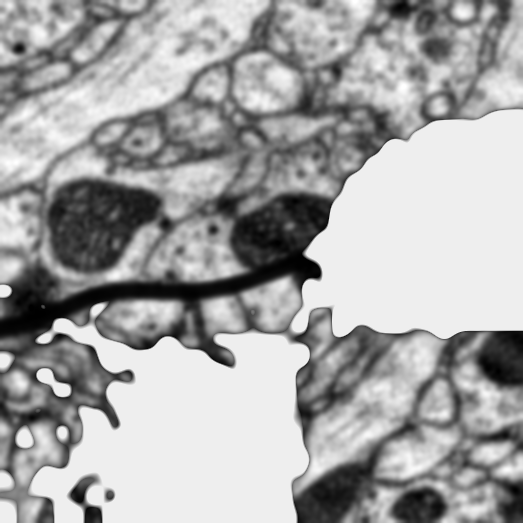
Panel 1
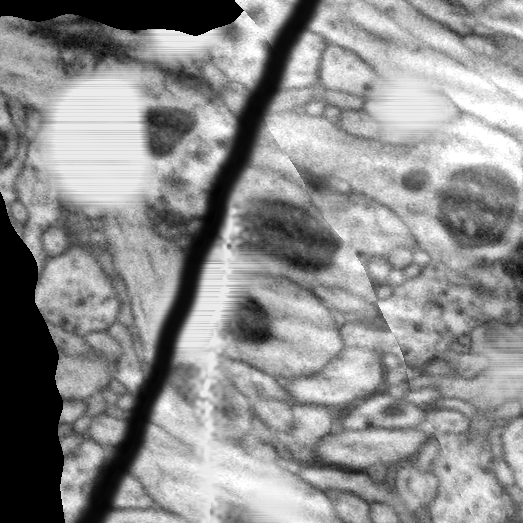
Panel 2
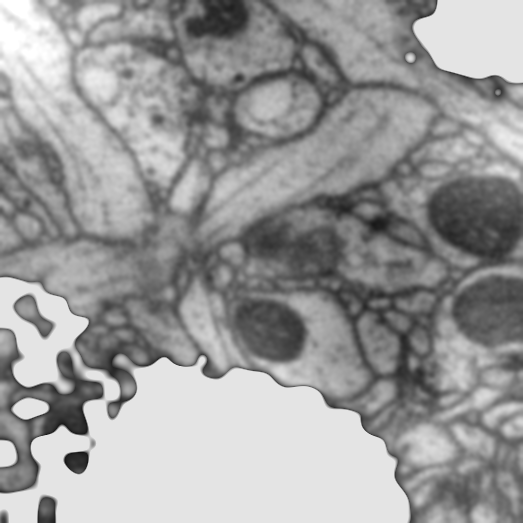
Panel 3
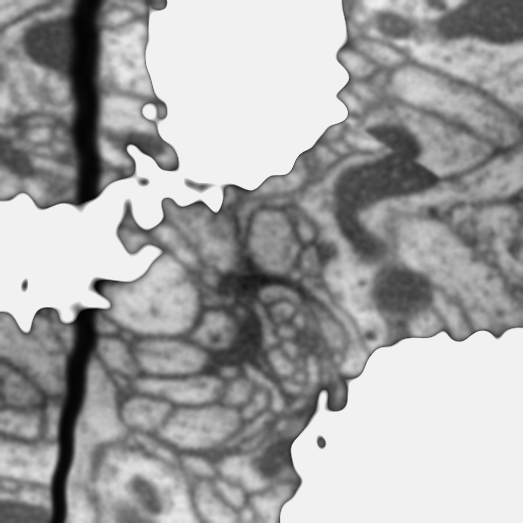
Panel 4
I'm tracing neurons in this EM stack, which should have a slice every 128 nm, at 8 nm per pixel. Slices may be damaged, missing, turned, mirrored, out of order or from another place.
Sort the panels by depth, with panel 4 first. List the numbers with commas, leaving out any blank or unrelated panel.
4, 2, 1, 3

